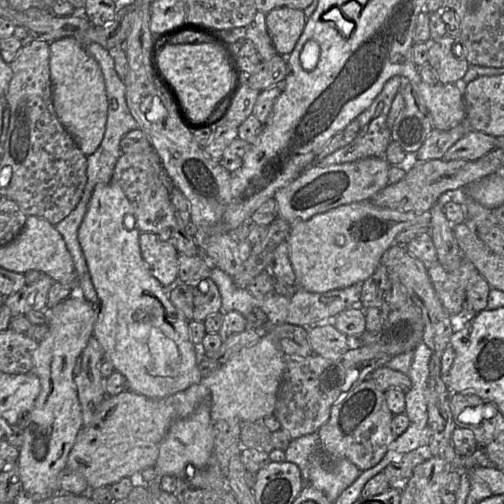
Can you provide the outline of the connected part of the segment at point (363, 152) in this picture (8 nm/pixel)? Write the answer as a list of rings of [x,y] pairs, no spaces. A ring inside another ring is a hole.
[[[398,75],[388,79],[370,106],[356,117],[360,129],[354,140],[314,164],[326,167],[369,157],[385,158],[391,141],[386,118],[401,84],[402,78]]]

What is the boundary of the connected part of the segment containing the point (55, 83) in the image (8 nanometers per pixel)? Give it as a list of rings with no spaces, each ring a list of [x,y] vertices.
[[[63,37],[49,43],[49,70],[52,101],[57,118],[85,156],[93,154],[104,136],[108,102],[97,62],[78,39]]]

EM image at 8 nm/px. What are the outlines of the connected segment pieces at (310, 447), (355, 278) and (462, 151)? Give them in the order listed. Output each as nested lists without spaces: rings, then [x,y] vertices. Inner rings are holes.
[[[318,432],[306,434],[290,441],[284,450],[286,461],[296,464],[301,471],[303,487],[310,483],[310,463],[319,449]]]
[[[370,200],[341,205],[327,212],[316,214],[308,220],[297,221],[288,236],[289,257],[299,288],[323,293],[362,284],[378,268],[382,255],[396,242],[396,236],[417,224],[426,224],[428,213],[404,212],[379,207]]]
[[[469,130],[444,154],[444,160],[477,160],[497,147],[497,137]]]

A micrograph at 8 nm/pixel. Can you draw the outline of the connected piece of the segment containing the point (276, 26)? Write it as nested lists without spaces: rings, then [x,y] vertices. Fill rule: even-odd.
[[[282,6],[266,14],[266,27],[278,55],[287,57],[294,49],[305,27],[303,10]]]

